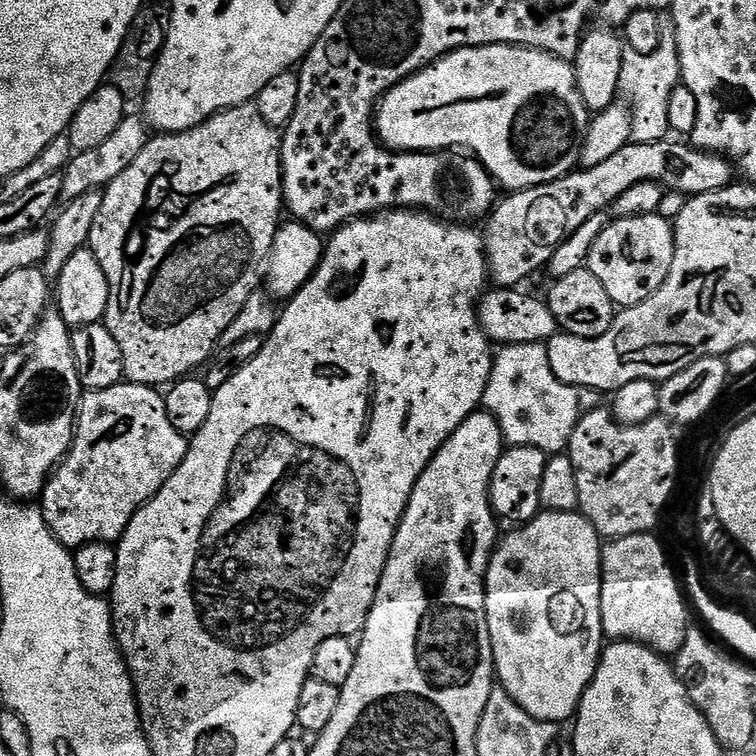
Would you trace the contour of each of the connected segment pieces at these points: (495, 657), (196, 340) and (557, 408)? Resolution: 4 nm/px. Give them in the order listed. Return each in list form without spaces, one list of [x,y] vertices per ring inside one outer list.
[[[547,510],[541,511],[539,516],[535,516],[530,521],[527,521],[523,526],[516,526],[508,537],[501,539],[496,545],[496,551],[492,553],[492,561],[488,564],[488,573],[484,579],[484,597],[486,598],[486,622],[490,630],[490,642],[492,643],[492,662],[494,665],[494,676],[498,681],[499,687],[504,688],[510,694],[510,698],[514,698],[514,702],[518,702],[518,706],[522,706],[522,710],[526,710],[526,714],[530,714],[539,720],[545,720],[548,724],[557,726],[563,725],[563,720],[571,721],[576,715],[576,711],[580,708],[582,698],[586,694],[586,690],[590,686],[590,682],[596,677],[596,668],[600,664],[600,653],[606,647],[606,637],[604,627],[602,626],[602,602],[600,601],[600,553],[602,551],[602,537],[594,530],[594,526],[587,518],[579,511],[574,512],[550,512]]]
[[[249,102],[246,104],[239,104],[236,108],[228,108],[225,112],[214,114],[206,122],[202,122],[198,126],[194,126],[185,132],[166,132],[153,135],[151,139],[149,139],[148,145],[142,150],[142,154],[138,154],[138,158],[134,158],[134,162],[130,162],[130,166],[126,166],[126,170],[122,170],[122,174],[118,174],[118,178],[114,178],[114,182],[110,182],[108,187],[103,189],[104,197],[102,198],[102,210],[98,210],[98,218],[94,218],[94,230],[90,230],[88,247],[92,249],[92,253],[98,258],[98,262],[102,266],[102,270],[108,279],[108,285],[110,286],[110,302],[108,303],[108,309],[104,315],[103,323],[108,325],[110,334],[114,334],[114,342],[118,342],[118,350],[122,350],[124,380],[127,381],[127,383],[146,384],[149,386],[161,386],[160,384],[166,384],[165,386],[172,386],[185,377],[191,377],[193,373],[196,372],[194,371],[195,368],[201,367],[200,369],[203,369],[205,365],[213,359],[214,353],[217,351],[218,345],[220,344],[222,334],[226,334],[230,322],[234,322],[234,318],[238,318],[238,314],[242,310],[242,306],[246,306],[250,294],[254,294],[261,287],[272,258],[272,247],[276,242],[276,232],[280,229],[282,223],[280,212],[282,213],[282,209],[284,208],[284,174],[282,162],[280,161],[281,139],[281,133],[274,126],[270,126],[270,122],[266,122],[266,118],[262,118],[262,114],[256,109],[255,103]]]
[[[506,344],[495,353],[483,407],[500,423],[505,445],[534,446],[549,454],[560,454],[567,449],[570,434],[582,415],[579,391],[562,383],[554,374],[552,357],[544,344]]]

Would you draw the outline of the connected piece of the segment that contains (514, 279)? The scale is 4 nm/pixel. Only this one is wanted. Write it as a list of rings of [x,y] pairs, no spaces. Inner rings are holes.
[[[672,138],[629,142],[626,146],[622,146],[622,150],[618,150],[618,154],[606,158],[606,162],[602,162],[598,166],[580,168],[549,184],[505,195],[505,200],[503,197],[493,207],[490,219],[487,221],[489,224],[488,232],[486,231],[486,251],[491,279],[496,280],[495,283],[501,288],[515,288],[523,285],[522,282],[527,276],[534,275],[539,268],[543,269],[547,265],[558,250],[558,246],[562,246],[566,242],[566,238],[570,238],[570,234],[574,234],[574,230],[578,230],[578,226],[582,226],[582,222],[590,222],[590,218],[594,218],[594,214],[605,211],[618,197],[626,194],[626,190],[630,190],[630,186],[634,186],[638,182],[662,184],[665,189],[681,192],[689,197],[722,190],[733,183],[733,180],[734,165],[732,161],[718,152],[704,152],[701,148],[693,148],[688,142],[675,144]]]

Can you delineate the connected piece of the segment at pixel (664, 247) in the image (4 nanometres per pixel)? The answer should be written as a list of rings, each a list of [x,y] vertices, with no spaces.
[[[635,216],[625,220],[613,219],[598,234],[588,255],[587,267],[598,274],[598,282],[606,286],[606,294],[621,309],[641,304],[653,296],[666,282],[674,262],[676,234],[673,225],[660,216]]]

